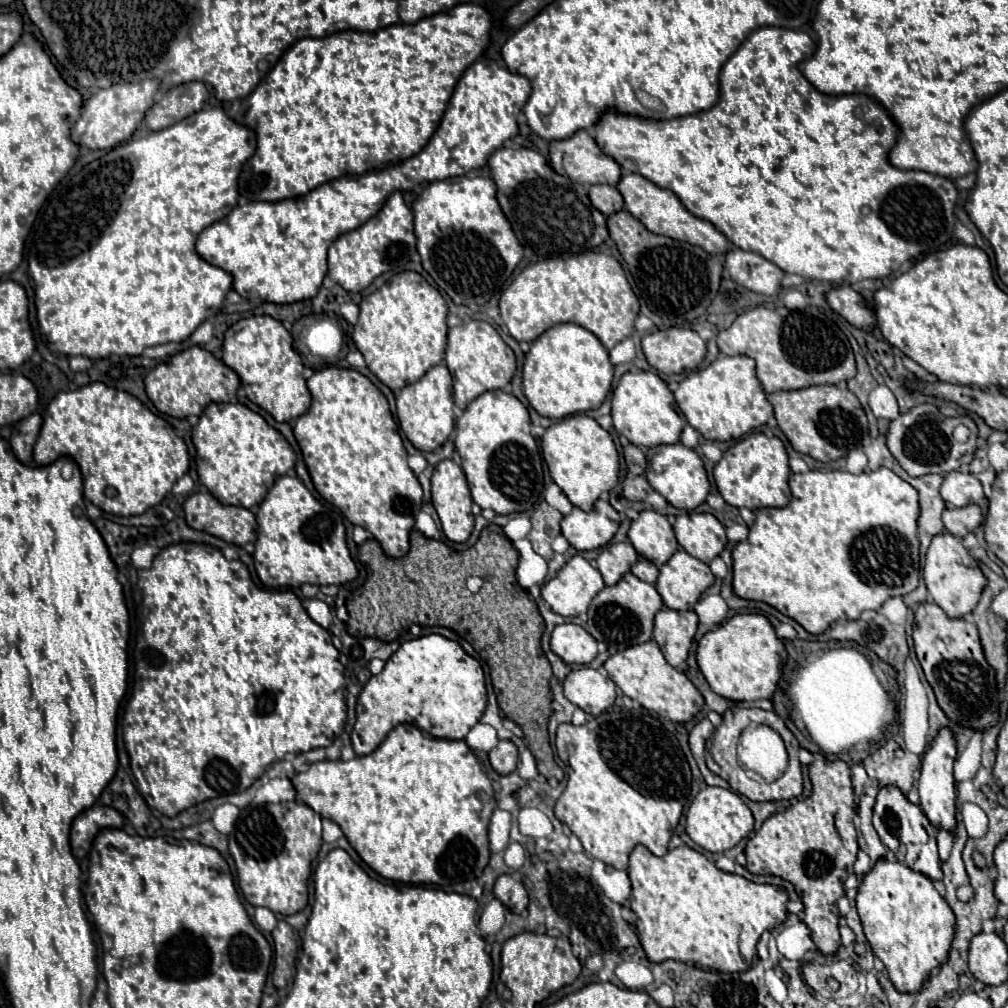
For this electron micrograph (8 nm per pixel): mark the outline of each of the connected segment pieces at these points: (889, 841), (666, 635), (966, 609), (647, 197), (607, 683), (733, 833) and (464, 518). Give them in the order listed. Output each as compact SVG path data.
M892 784L880 788L878 796L876 796L876 804L874 804L874 828L880 836L880 840L884 842L884 846L888 850L892 850L892 854L896 856L896 860L900 860L902 864L906 864L908 868L926 874L928 878L936 880L942 878L942 870L940 870L940 858L938 858L938 848L936 848L936 826L924 816L922 808L918 804L912 804L904 792Z
M664 606L656 614L656 618L654 618L654 640L658 642L658 646L660 646L664 658L668 660L670 666L680 666L688 658L688 652L690 652L696 628L698 628L698 616L692 610L678 612L678 610L670 610L670 608Z
M944 532L940 536L934 536L930 542L930 548L926 552L926 564L924 564L924 582L928 588L928 594L932 600L952 618L966 616L974 610L978 604L978 598L982 594L982 588L986 584L986 578L982 570L978 568L978 562L968 554L968 550L962 546L962 542L952 536L950 532Z
M624 174L618 182L618 190L624 198L624 208L636 216L636 220L640 220L650 232L654 234L662 234L674 240L682 240L694 246L704 248L710 254L724 254L730 248L730 242L726 240L724 234L720 234L710 222L696 218L694 214L690 214L678 200L678 196L670 190L662 190L658 186L654 186L650 180L642 178L640 174Z
M582 666L564 678L564 696L584 712L598 716L616 700L616 684L600 670Z
M710 788L698 792L694 802L686 812L686 834L708 852L724 852L746 838L754 828L754 818L750 808L742 802L738 794L726 788Z
M442 460L434 468L430 482L432 482L432 504L440 516L444 534L452 542L466 542L474 528L474 514L472 514L472 496L470 496L462 468L454 460Z

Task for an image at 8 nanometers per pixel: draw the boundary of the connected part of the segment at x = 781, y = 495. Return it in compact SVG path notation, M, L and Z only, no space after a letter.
M754 432L750 436L744 436L734 446L730 446L722 460L714 466L714 482L718 486L718 492L730 506L746 506L750 510L766 508L766 506L786 506L792 500L790 488L788 488L788 456L784 450L782 440L768 438L760 432Z

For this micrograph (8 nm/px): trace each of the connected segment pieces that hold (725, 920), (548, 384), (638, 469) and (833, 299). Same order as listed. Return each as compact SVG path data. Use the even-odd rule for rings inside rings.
M638 844L630 854L628 876L632 882L630 910L636 914L634 926L650 962L678 960L718 972L744 972L756 956L756 942L760 934L786 920L788 894L784 888L754 884L742 876L722 872L714 866L714 862L690 846L672 848L666 856L658 858Z
M554 324L540 334L524 356L522 388L530 406L546 418L566 418L576 412L598 408L610 392L614 366L602 342L582 326Z
M628 444L624 446L624 460L626 460L626 466L628 466L628 472L632 474L644 474L644 468L646 468L646 456L642 454L642 450L634 444Z
M848 284L830 288L826 292L826 302L834 312L838 312L842 318L846 318L852 326L864 328L864 330L874 326L872 310L864 304L864 298L858 292L854 292Z

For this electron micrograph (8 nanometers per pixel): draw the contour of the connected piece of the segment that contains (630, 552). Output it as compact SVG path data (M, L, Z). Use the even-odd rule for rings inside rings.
M616 542L600 552L596 558L596 568L602 574L606 586L612 586L630 570L636 560L638 554L630 542Z

